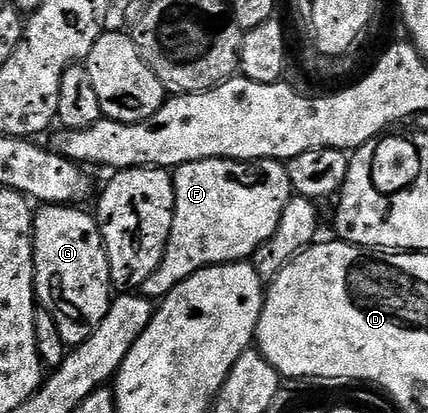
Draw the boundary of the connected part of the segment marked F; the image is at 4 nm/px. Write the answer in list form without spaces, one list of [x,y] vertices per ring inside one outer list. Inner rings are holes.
[[[225,157],[191,161],[185,165],[176,166],[172,173],[172,182],[174,183],[174,223],[170,231],[170,239],[166,243],[164,254],[154,271],[154,275],[150,275],[150,279],[146,279],[146,283],[142,283],[139,288],[139,292],[149,299],[168,297],[170,291],[174,291],[174,287],[178,287],[178,283],[190,279],[190,275],[208,269],[211,265],[229,265],[235,261],[248,261],[251,259],[258,251],[258,247],[262,247],[262,243],[266,243],[266,239],[270,239],[270,235],[274,235],[274,231],[278,231],[278,219],[282,219],[282,211],[286,211],[286,203],[290,203],[290,199],[294,195],[290,175],[288,174],[288,166],[282,161],[231,161]]]

